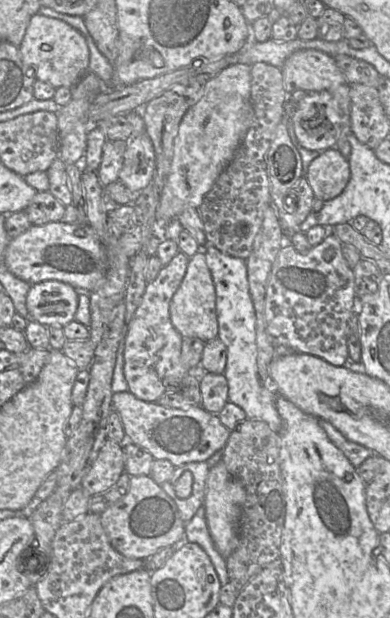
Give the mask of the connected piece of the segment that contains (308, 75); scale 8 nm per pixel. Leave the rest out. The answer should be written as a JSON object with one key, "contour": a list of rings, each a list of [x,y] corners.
{"contour":[[[315,49],[298,50],[286,59],[281,67],[281,71],[284,88],[288,95],[290,95],[289,97],[298,97],[298,94],[302,92],[319,91],[327,91],[333,96],[337,103],[338,114],[340,116],[340,134],[334,148],[349,161],[351,146],[348,142],[348,136],[352,133],[350,127],[350,84],[346,81],[334,58]]]}

